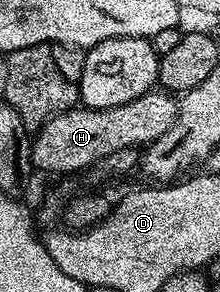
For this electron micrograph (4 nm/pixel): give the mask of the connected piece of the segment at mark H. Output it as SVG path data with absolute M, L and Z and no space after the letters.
M154 89L127 105L111 109L96 111L78 105L72 111L62 111L60 115L54 115L52 119L42 122L39 127L41 132L32 136L33 166L38 172L54 171L57 175L67 175L71 171L81 171L92 163L100 164L101 159L119 149L144 148L171 129L176 121L177 109L178 100L172 94Z

